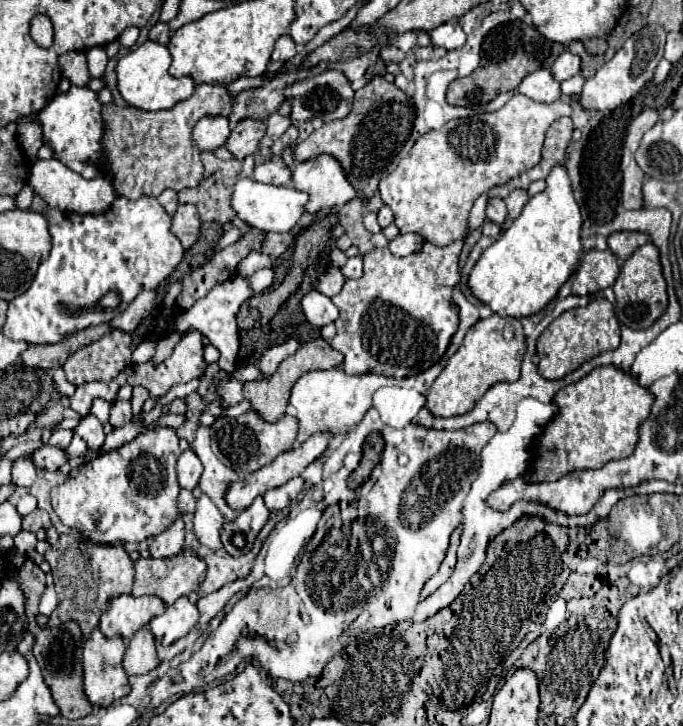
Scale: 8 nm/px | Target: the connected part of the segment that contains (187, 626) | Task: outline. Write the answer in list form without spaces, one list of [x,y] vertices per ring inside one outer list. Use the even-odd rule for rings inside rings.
[[[179,598],[175,604],[167,606],[161,616],[155,616],[149,622],[149,630],[153,632],[155,640],[159,640],[163,646],[169,646],[175,640],[187,636],[187,632],[197,626],[197,620],[197,606],[187,598]]]

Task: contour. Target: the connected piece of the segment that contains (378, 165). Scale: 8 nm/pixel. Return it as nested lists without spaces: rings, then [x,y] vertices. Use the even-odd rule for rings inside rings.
[[[377,76],[371,82],[367,82],[365,88],[355,92],[353,110],[349,112],[347,118],[323,124],[307,140],[295,146],[293,158],[295,162],[305,162],[319,154],[329,154],[337,158],[351,186],[359,192],[363,202],[367,202],[377,192],[377,184],[383,176],[383,168],[387,160],[403,148],[403,142],[407,140],[413,128],[413,120],[415,120],[415,110],[407,94],[401,92],[395,84],[389,84],[383,76]]]

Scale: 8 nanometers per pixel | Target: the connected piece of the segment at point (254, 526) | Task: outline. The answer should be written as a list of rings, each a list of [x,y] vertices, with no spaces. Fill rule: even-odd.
[[[257,496],[249,508],[245,508],[231,524],[225,524],[221,528],[223,548],[235,558],[247,554],[255,542],[255,536],[265,526],[267,518],[269,510],[263,504],[263,498]]]

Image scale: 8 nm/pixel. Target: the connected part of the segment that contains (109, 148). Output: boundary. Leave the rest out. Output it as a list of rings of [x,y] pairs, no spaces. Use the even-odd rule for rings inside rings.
[[[197,84],[189,100],[173,106],[171,110],[145,112],[137,108],[121,108],[115,104],[103,104],[103,154],[99,166],[103,176],[113,180],[113,188],[119,196],[141,198],[147,194],[159,196],[161,190],[183,190],[199,186],[203,178],[201,150],[193,140],[195,124],[207,114],[229,116],[233,96],[221,84]]]

